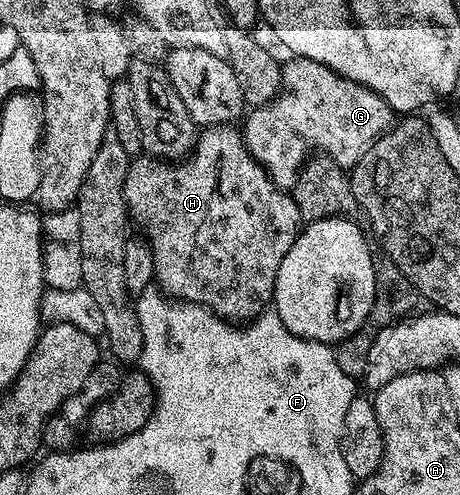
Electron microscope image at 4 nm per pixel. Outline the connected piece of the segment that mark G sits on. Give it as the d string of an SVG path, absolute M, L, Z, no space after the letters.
M298 56L289 58L289 61L284 61L281 64L281 88L275 99L270 104L264 104L252 109L244 117L243 125L245 124L245 128L243 127L243 135L249 153L268 172L274 184L278 188L289 190L297 183L297 173L302 165L306 163L306 161L304 162L305 151L308 148L313 148L318 144L339 167L349 170L359 162L359 158L363 153L384 132L393 127L394 123L395 113L393 108L387 106L387 102L378 92L373 92L367 86L343 78L335 70L331 70L319 62Z

